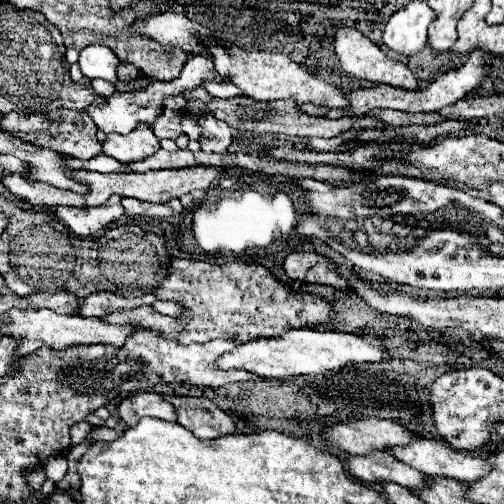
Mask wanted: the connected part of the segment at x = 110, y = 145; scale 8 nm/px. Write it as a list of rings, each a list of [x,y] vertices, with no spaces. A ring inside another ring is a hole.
[[[137,126],[129,134],[107,134],[103,152],[119,162],[145,160],[159,150],[159,140],[149,126]]]

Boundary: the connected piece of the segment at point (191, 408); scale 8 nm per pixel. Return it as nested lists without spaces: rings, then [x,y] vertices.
[[[165,396],[177,408],[179,424],[193,432],[197,438],[213,440],[227,434],[237,434],[237,426],[231,416],[207,398],[191,396]]]

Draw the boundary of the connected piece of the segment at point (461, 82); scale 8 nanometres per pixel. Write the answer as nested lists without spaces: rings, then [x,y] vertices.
[[[473,50],[469,54],[469,60],[451,72],[445,72],[443,76],[439,76],[437,80],[433,80],[427,88],[419,88],[419,90],[403,90],[403,88],[395,88],[395,86],[373,86],[373,88],[359,88],[349,92],[349,102],[351,102],[351,116],[367,116],[371,110],[375,108],[393,108],[399,112],[407,112],[407,114],[417,114],[417,112],[433,112],[433,110],[441,110],[449,104],[455,104],[457,100],[469,96],[485,78],[487,78],[487,70],[489,64],[485,62],[485,52],[481,50]]]

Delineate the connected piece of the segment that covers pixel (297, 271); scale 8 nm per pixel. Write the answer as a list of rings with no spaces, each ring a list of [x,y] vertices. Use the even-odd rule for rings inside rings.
[[[293,252],[293,254],[289,254],[289,256],[285,258],[283,268],[285,268],[285,272],[287,272],[287,276],[289,276],[291,280],[303,280],[303,278],[305,278],[305,272],[307,272],[313,264],[317,264],[317,262],[321,262],[321,260],[323,260],[323,256],[319,256],[319,254],[315,254],[315,252]]]

